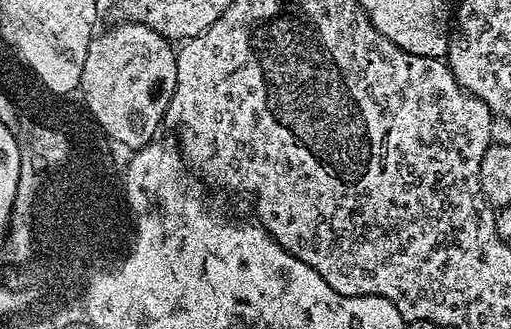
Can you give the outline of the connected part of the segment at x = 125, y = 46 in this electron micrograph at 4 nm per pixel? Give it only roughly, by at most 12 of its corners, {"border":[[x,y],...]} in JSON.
{"border":[[118,22],[86,48],[86,99],[119,140],[159,135],[175,45]]}

